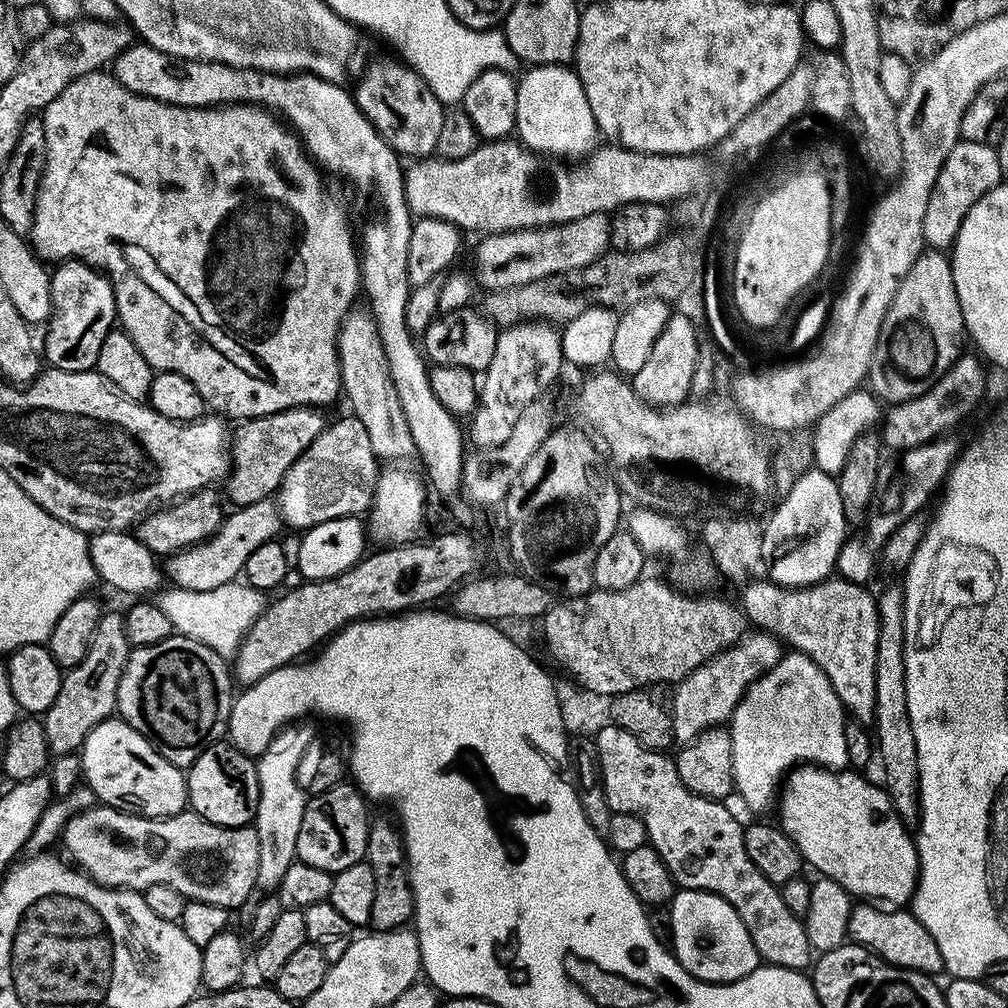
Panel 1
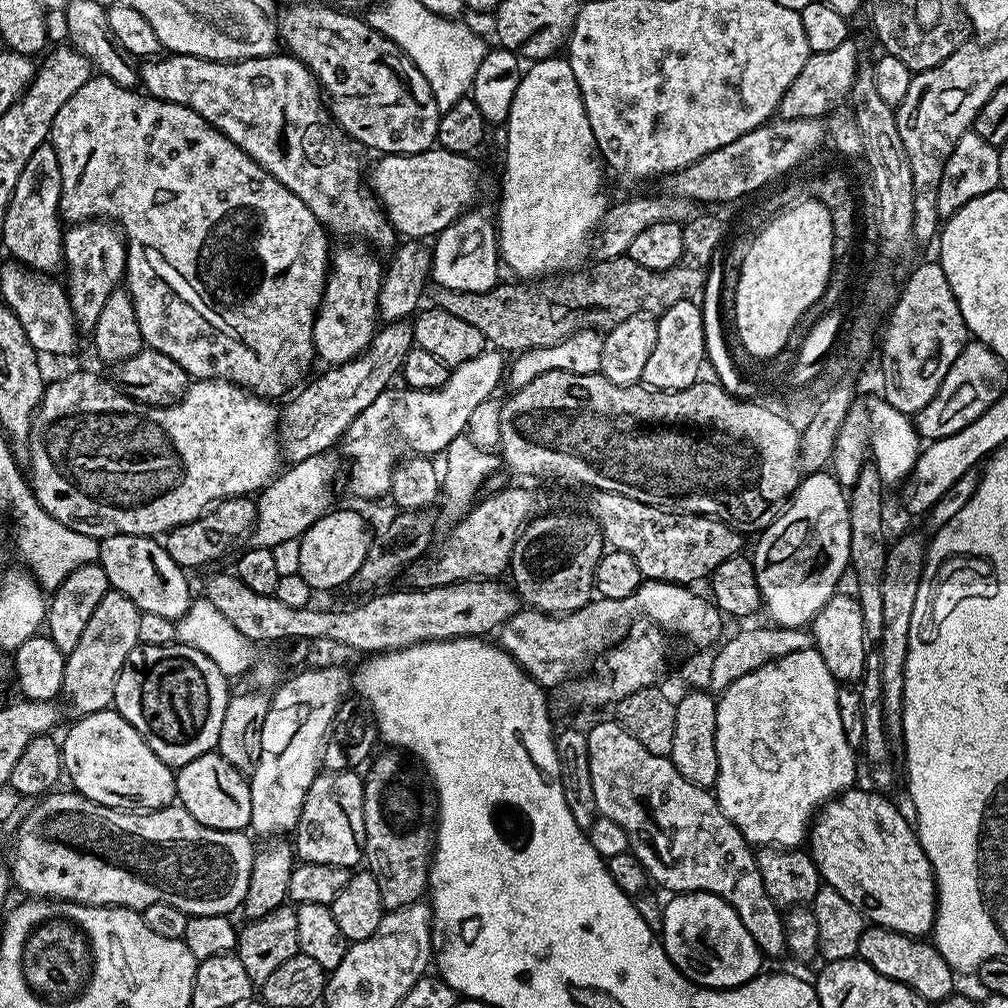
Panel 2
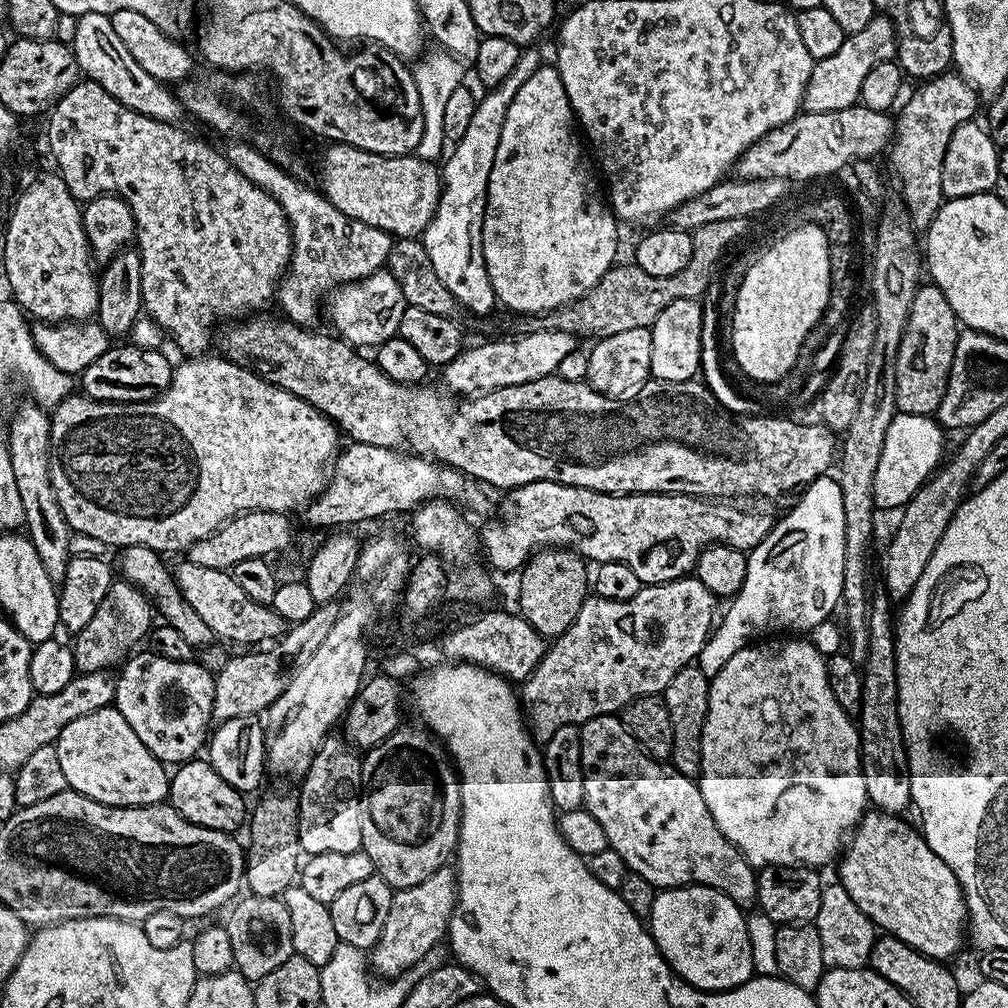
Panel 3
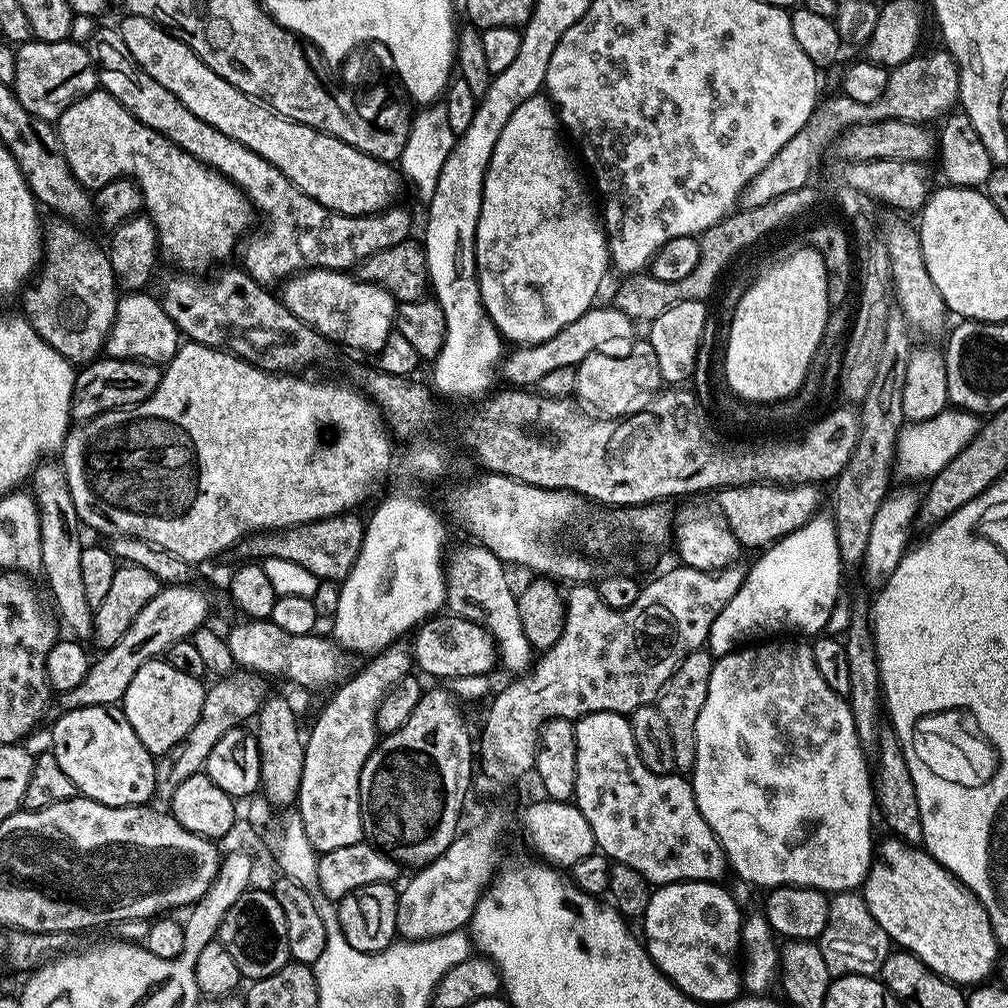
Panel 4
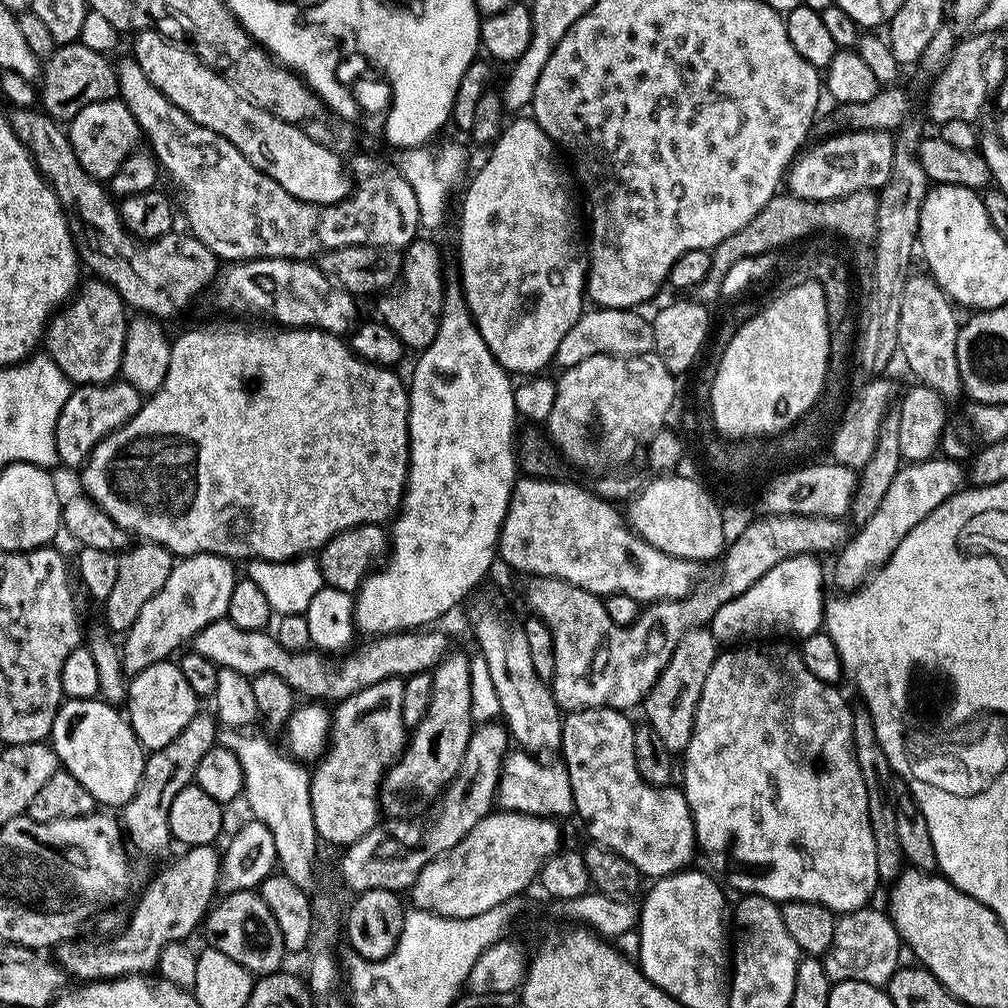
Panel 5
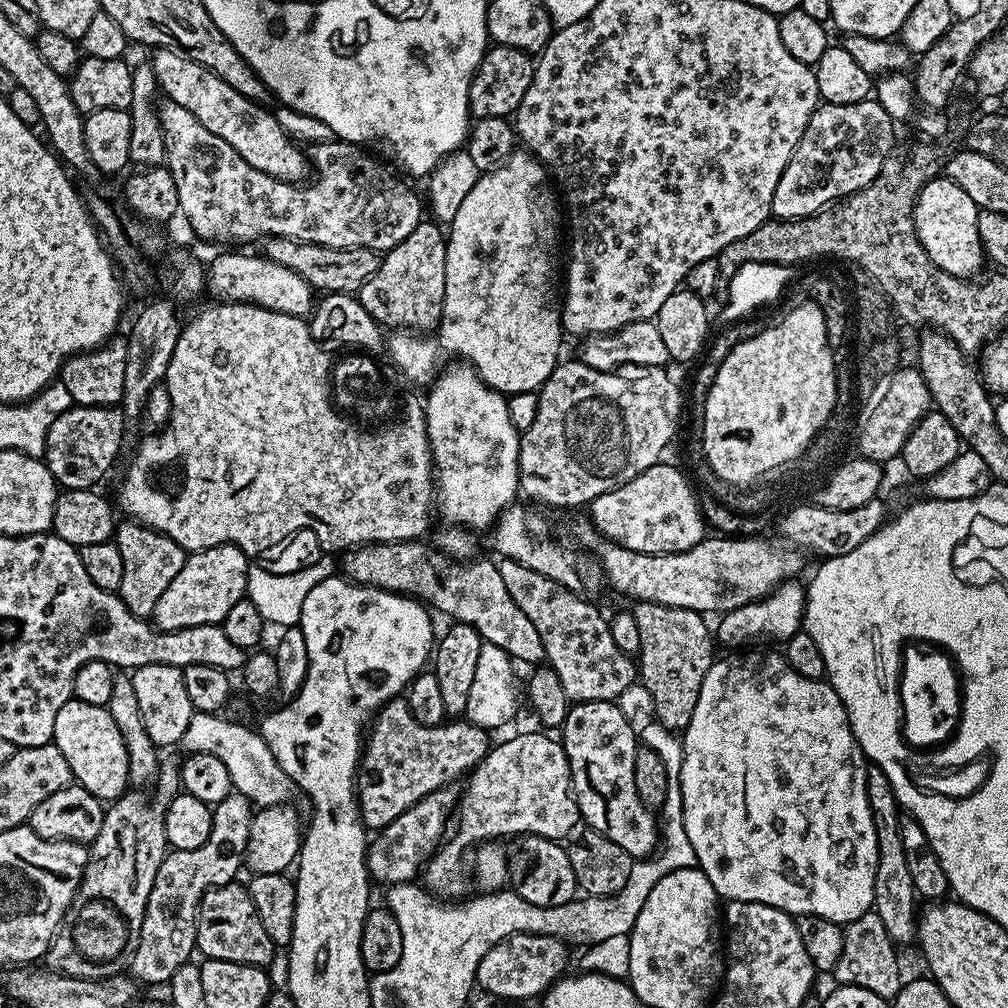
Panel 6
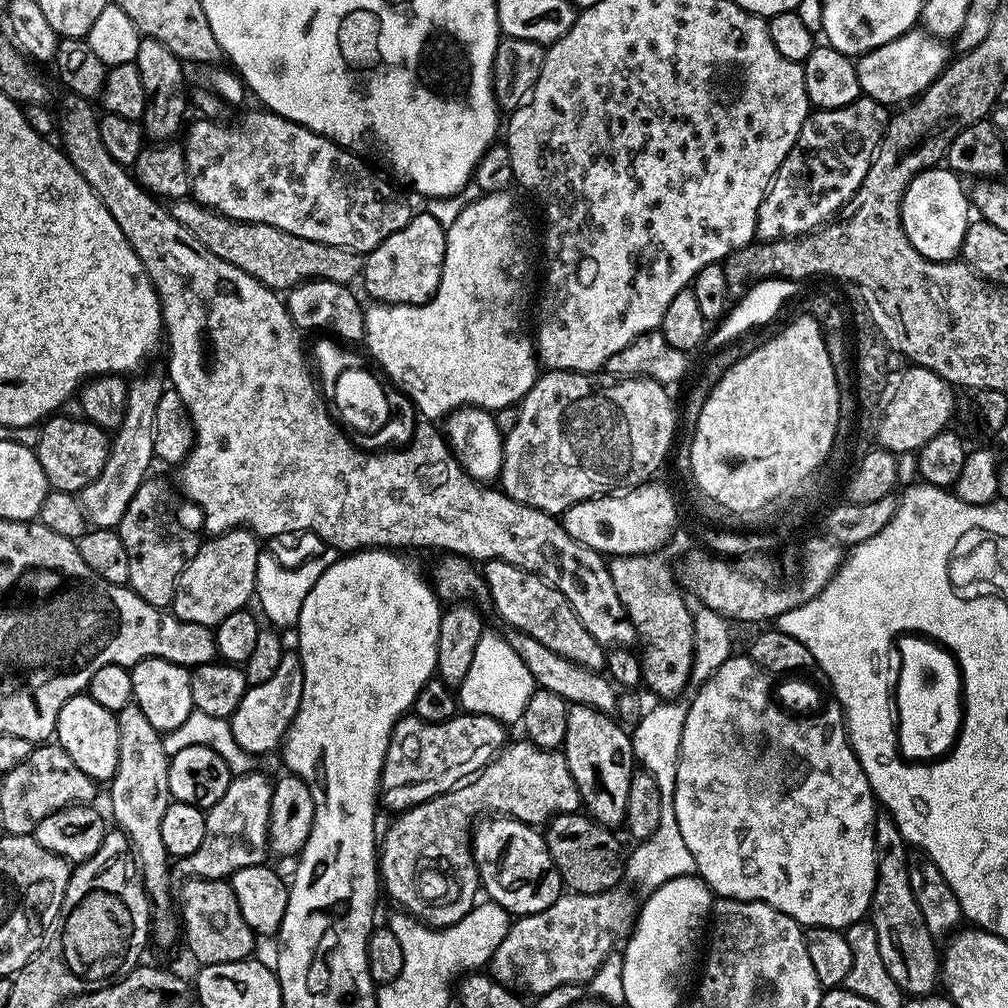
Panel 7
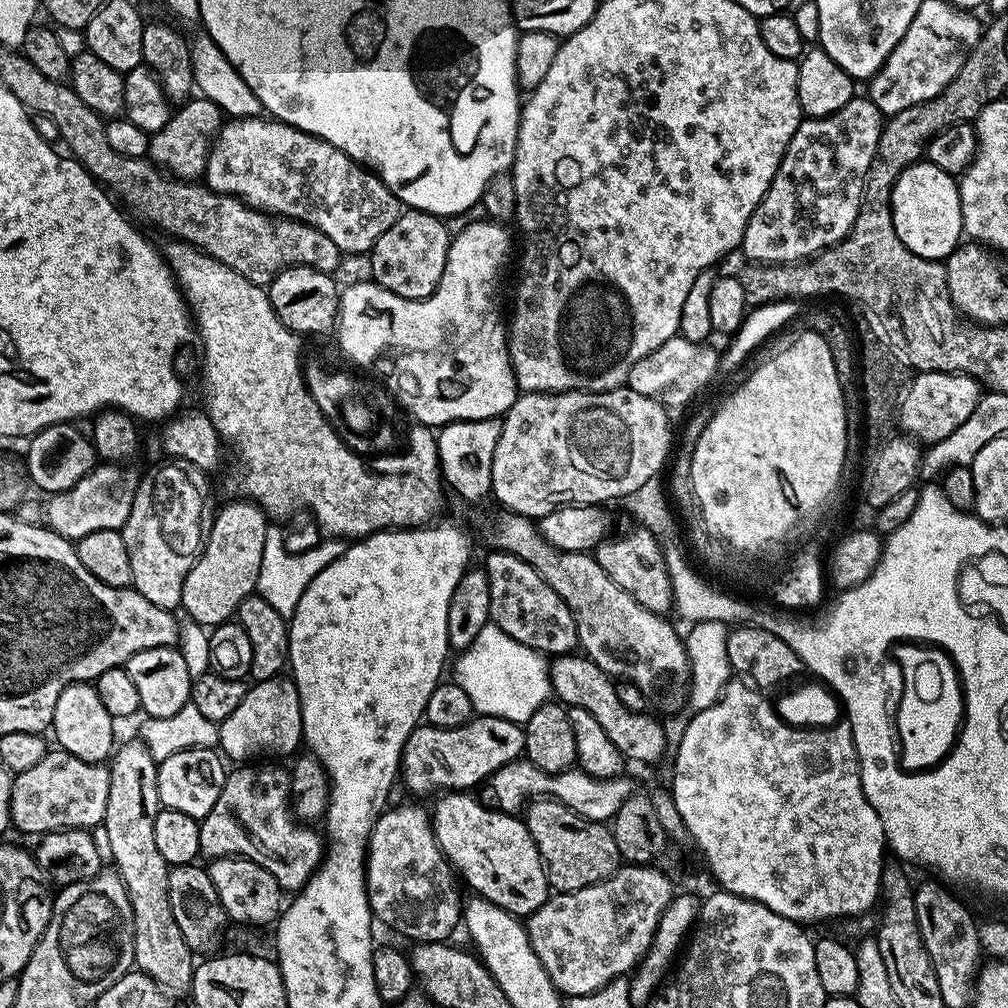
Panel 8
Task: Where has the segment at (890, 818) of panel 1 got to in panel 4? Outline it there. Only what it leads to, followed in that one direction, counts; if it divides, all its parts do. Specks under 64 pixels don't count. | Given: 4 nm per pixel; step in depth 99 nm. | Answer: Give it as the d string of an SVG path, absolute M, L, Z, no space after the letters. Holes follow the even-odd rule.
M887 839L879 841L862 885L870 914L893 945L913 952L930 971L957 986L983 985L984 979L997 971L1002 948L980 900L923 847Z

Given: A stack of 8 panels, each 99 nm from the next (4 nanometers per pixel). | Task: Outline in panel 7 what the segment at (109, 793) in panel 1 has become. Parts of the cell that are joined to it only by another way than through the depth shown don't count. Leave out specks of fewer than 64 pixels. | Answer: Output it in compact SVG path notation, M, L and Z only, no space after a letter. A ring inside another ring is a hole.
M87 694L71 696L58 714L54 736L66 754L74 758L78 770L85 772L93 782L111 781L120 753L120 731L114 713L94 702Z

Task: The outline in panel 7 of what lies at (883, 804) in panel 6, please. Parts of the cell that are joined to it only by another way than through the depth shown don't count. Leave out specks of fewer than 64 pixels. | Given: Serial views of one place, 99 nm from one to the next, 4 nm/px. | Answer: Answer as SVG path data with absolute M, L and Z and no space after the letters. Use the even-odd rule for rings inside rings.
M880 814L876 818L876 889L872 895L872 907L870 909L870 923L874 931L876 931L876 937L878 938L878 954L882 954L882 962L886 966L886 970L890 974L890 978L894 978L894 982L898 982L901 992L907 994L909 997L914 996L927 996L933 991L932 988L936 984L936 976L941 975L942 972L942 960L938 955L938 948L936 952L936 944L934 941L934 933L926 926L926 918L922 918L922 910L918 910L918 902L914 898L914 890L910 890L910 874L908 873L910 867L910 861L908 856L904 853L906 849L906 841L902 838L902 834L898 830L898 826L892 821L891 815Z

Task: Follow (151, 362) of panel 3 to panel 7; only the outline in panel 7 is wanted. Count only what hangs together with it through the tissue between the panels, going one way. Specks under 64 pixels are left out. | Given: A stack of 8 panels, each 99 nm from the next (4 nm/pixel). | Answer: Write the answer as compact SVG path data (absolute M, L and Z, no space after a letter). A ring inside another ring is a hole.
M53 415L39 429L40 436L38 432L38 439L34 444L35 454L48 476L49 485L55 491L79 494L87 484L94 482L102 474L108 461L110 436L105 429L99 428L87 418L71 420L68 416L60 415Z

